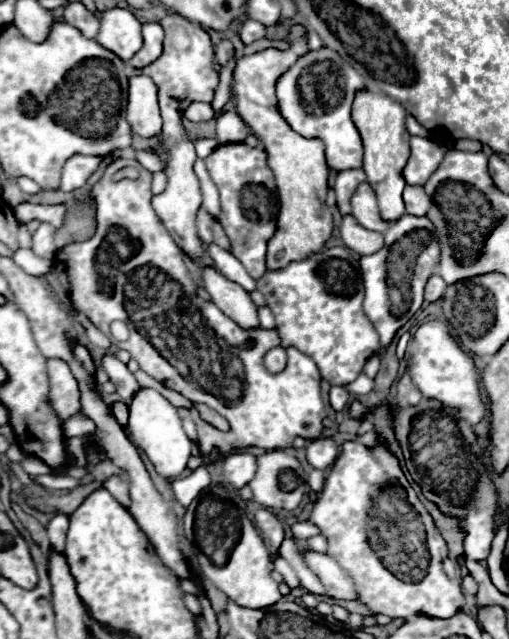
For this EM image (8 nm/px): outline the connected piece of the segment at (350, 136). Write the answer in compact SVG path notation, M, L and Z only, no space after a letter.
M323 46L299 56L297 62L277 78L277 108L285 122L303 138L319 138L325 144L327 166L335 172L361 168L363 144L351 122L351 104L355 92L365 88L363 76L345 62L335 50Z

